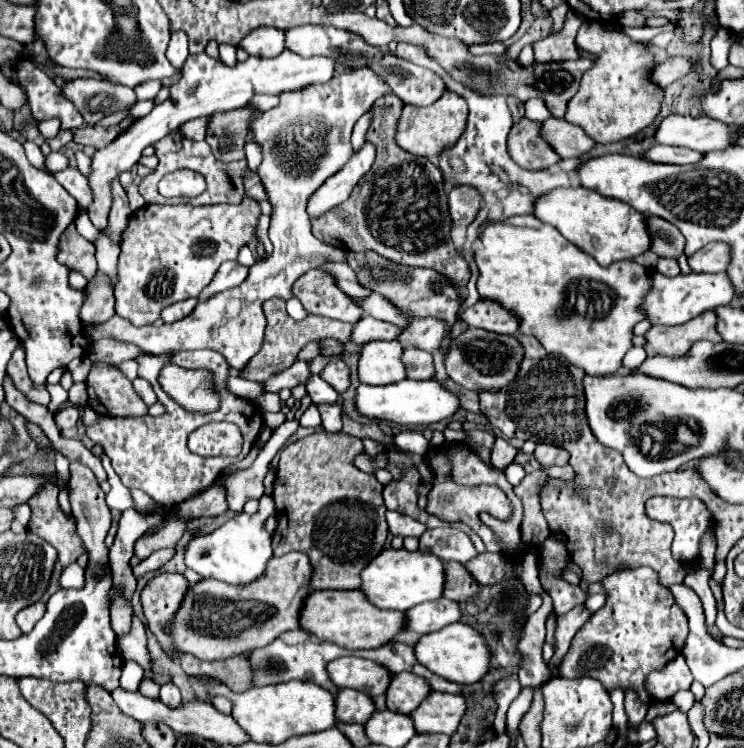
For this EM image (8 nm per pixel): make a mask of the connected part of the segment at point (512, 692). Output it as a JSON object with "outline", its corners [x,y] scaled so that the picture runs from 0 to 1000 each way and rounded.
{"outline":[[[680,906],[675,912],[669,912],[664,917],[664,933],[667,933],[667,941],[669,941],[669,952],[667,952],[667,979],[677,979],[677,971],[680,971],[680,952],[683,952],[683,944],[688,941],[688,936],[699,928],[699,914],[696,914],[696,906]]]}

